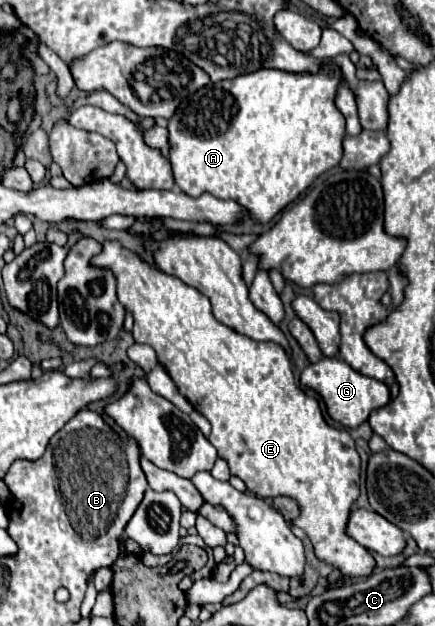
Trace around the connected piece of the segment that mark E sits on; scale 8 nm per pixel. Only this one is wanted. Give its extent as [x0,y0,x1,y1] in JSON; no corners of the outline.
[92,241,376,577]

